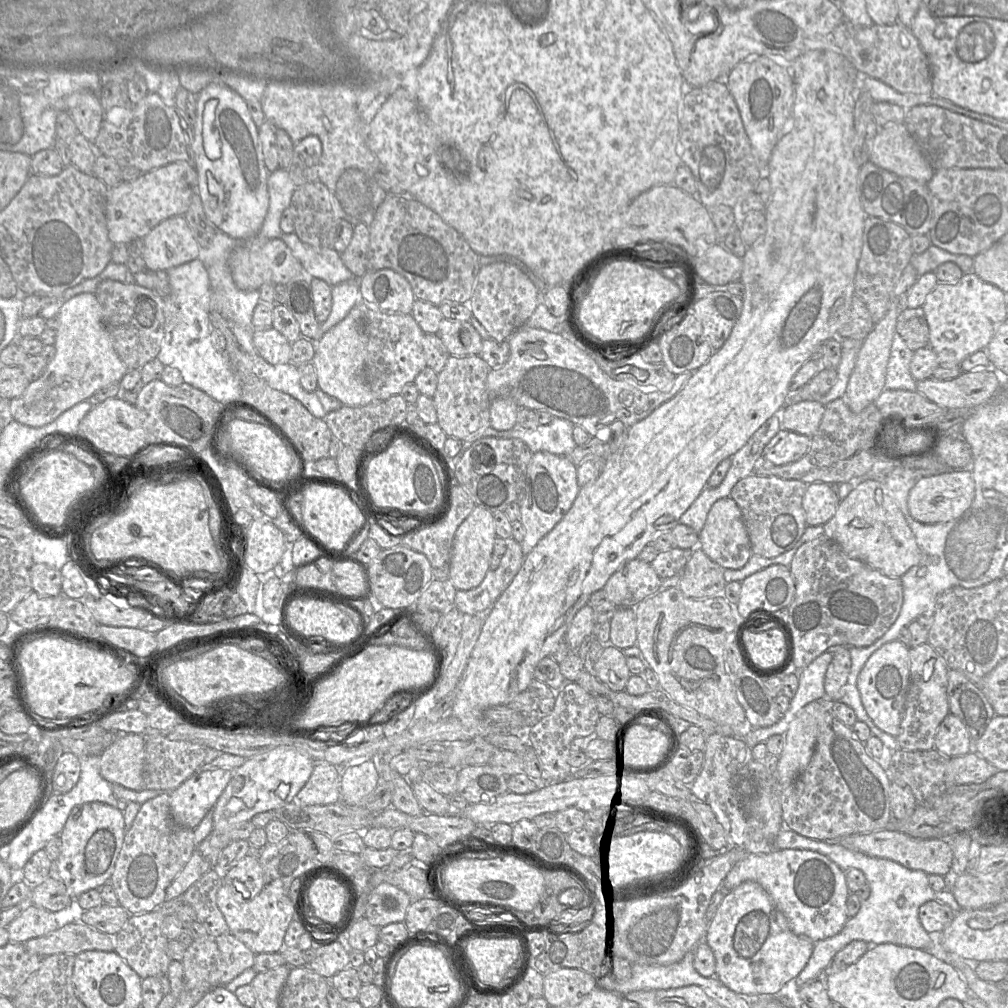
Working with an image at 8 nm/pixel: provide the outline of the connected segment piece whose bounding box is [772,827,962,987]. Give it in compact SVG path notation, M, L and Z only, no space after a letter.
M788 827L781 828L772 841L772 849L799 849L818 852L828 857L844 871L853 868L861 870L870 886L870 896L861 902L858 913L854 917L848 918L843 929L830 938L814 942L811 957L795 978L797 987L802 987L817 978L823 978L836 953L854 940L862 940L868 943L869 947L882 943L892 943L931 952L932 937L934 936L931 936L920 923L918 916L920 906L928 901L936 901L947 904L955 913L962 910L952 893L956 878L959 876L952 869L943 876L945 880L944 890L936 892L929 885L929 874L922 870L911 870L889 859L871 857L861 852L849 850L838 841L807 838Z

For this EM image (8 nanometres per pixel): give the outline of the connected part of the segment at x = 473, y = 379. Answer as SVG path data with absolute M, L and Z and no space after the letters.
M450 355L438 373L433 401L437 423L448 437L463 440L479 429L490 426L490 397L486 379L491 368L479 355Z

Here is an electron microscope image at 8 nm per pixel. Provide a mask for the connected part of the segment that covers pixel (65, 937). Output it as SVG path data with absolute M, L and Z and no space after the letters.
M83 922L67 923L45 936L29 939L24 945L29 952L40 956L77 955L90 950L112 952L115 950L115 935L100 932Z

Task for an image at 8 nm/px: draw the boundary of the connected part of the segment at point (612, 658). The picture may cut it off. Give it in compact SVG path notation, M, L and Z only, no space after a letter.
M610 646L603 649L594 663L595 676L614 691L625 691L632 675L621 648Z

